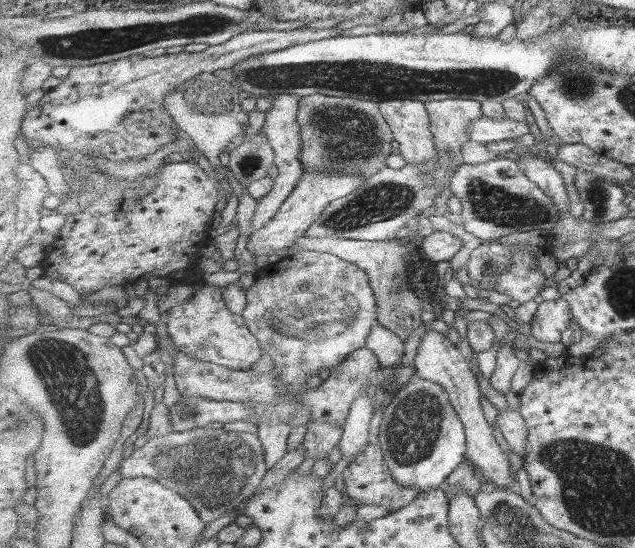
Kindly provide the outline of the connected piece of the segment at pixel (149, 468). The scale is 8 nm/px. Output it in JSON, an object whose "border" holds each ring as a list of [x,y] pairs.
{"border":[[[212,425],[188,429],[194,430],[198,431],[198,437],[182,447],[164,449],[164,453],[157,448],[169,439],[168,434],[149,439],[119,462],[118,473],[121,480],[148,477],[173,489],[190,500],[190,505],[198,510],[202,520],[208,524],[223,517],[230,509],[242,507],[243,502],[264,482],[269,468],[263,443],[256,433],[226,431]]]}

